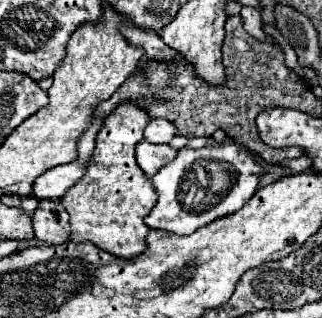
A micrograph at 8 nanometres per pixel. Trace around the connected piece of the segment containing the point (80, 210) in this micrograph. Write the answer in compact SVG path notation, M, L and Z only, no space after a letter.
M134 104L118 106L104 120L104 126L96 136L94 156L88 162L86 174L62 196L62 204L70 214L72 242L92 242L98 248L126 260L136 258L146 250L146 234L150 228L144 218L156 202L156 192L150 178L146 178L136 164L134 148L142 140L148 122L148 114Z

